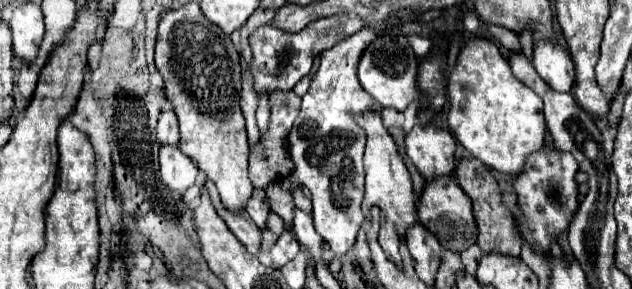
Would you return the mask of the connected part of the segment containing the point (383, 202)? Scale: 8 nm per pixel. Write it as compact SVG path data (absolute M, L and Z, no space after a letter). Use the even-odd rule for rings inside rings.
M363 112L355 114L353 118L367 134L367 146L365 146L365 198L363 208L379 206L381 210L381 230L379 230L379 244L387 258L391 258L395 264L401 264L399 256L399 236L405 236L409 224L417 222L415 216L415 196L409 172L397 152L397 146L387 132L387 128L381 122L381 116L377 112Z

